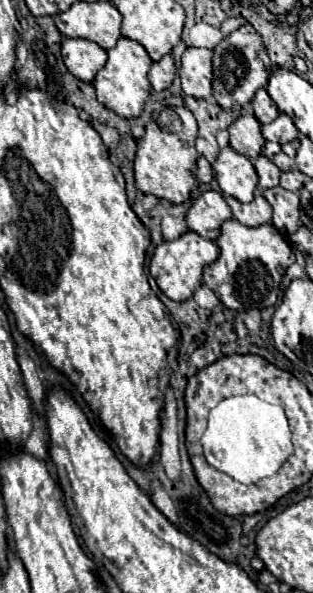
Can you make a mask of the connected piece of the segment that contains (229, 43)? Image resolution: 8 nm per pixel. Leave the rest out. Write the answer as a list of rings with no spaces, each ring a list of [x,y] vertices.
[[[243,25],[237,31],[225,35],[213,49],[213,95],[223,109],[235,109],[251,103],[257,89],[269,83],[269,69],[261,59],[265,53],[263,39],[253,25]]]

